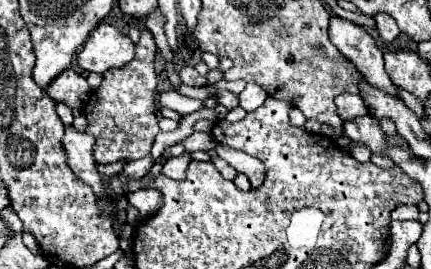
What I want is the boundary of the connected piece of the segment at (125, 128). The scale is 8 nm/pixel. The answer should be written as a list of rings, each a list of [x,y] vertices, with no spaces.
[[[138,26],[140,42],[136,44],[136,56],[128,66],[120,70],[108,70],[100,88],[96,88],[84,106],[84,116],[88,120],[86,134],[96,138],[94,158],[98,164],[110,164],[122,160],[124,156],[142,158],[150,154],[152,142],[158,134],[158,118],[156,118],[156,72],[154,72],[154,56],[156,44],[150,30]]]

